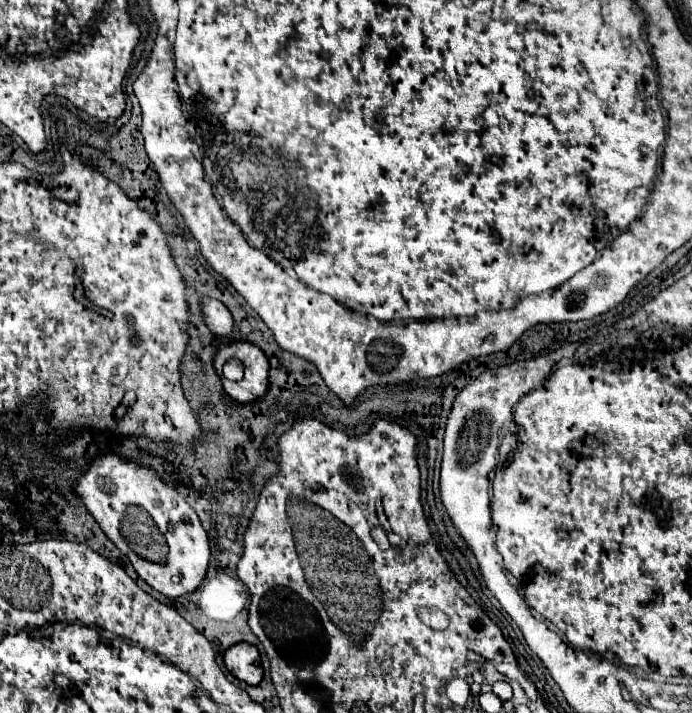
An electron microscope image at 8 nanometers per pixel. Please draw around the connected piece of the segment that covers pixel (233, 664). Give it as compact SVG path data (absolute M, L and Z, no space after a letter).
M236 643L224 653L224 663L228 671L248 683L248 685L258 685L262 681L262 667L260 667L260 653L254 645L250 643Z

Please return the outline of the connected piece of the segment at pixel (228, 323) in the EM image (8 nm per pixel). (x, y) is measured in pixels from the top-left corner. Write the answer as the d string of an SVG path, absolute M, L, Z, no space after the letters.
M206 297L202 301L202 307L204 307L204 317L206 317L206 323L210 327L210 331L218 337L230 337L236 327L234 327L234 319L228 311L228 307L216 299L210 299Z

